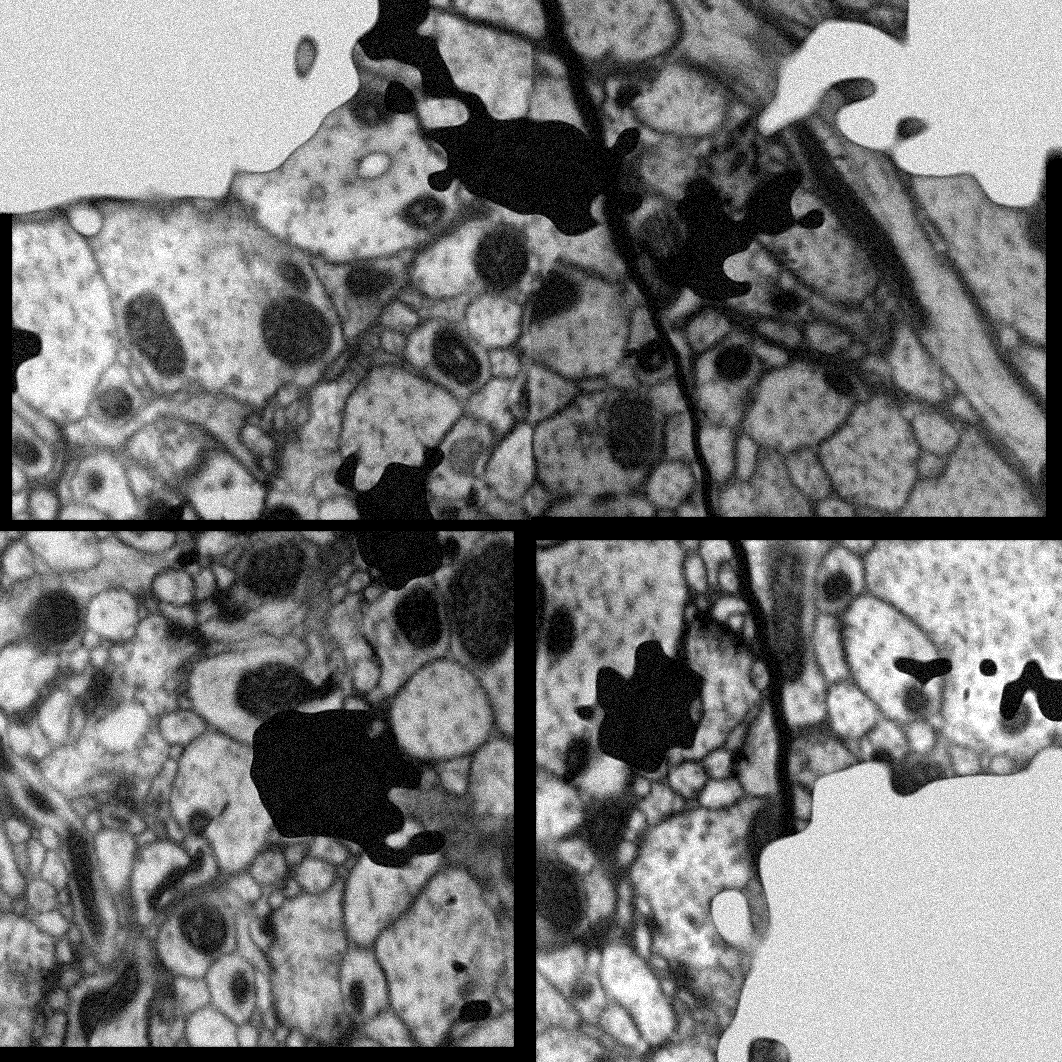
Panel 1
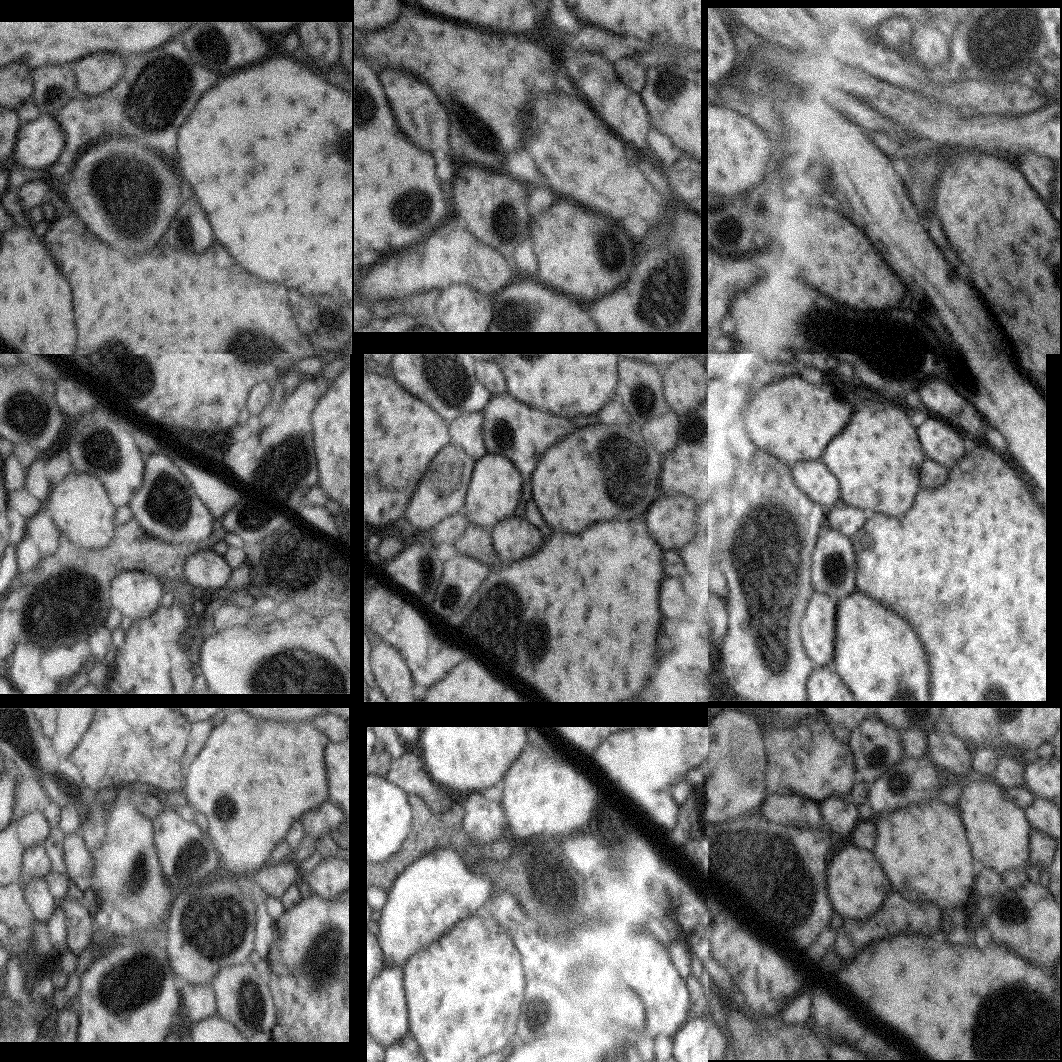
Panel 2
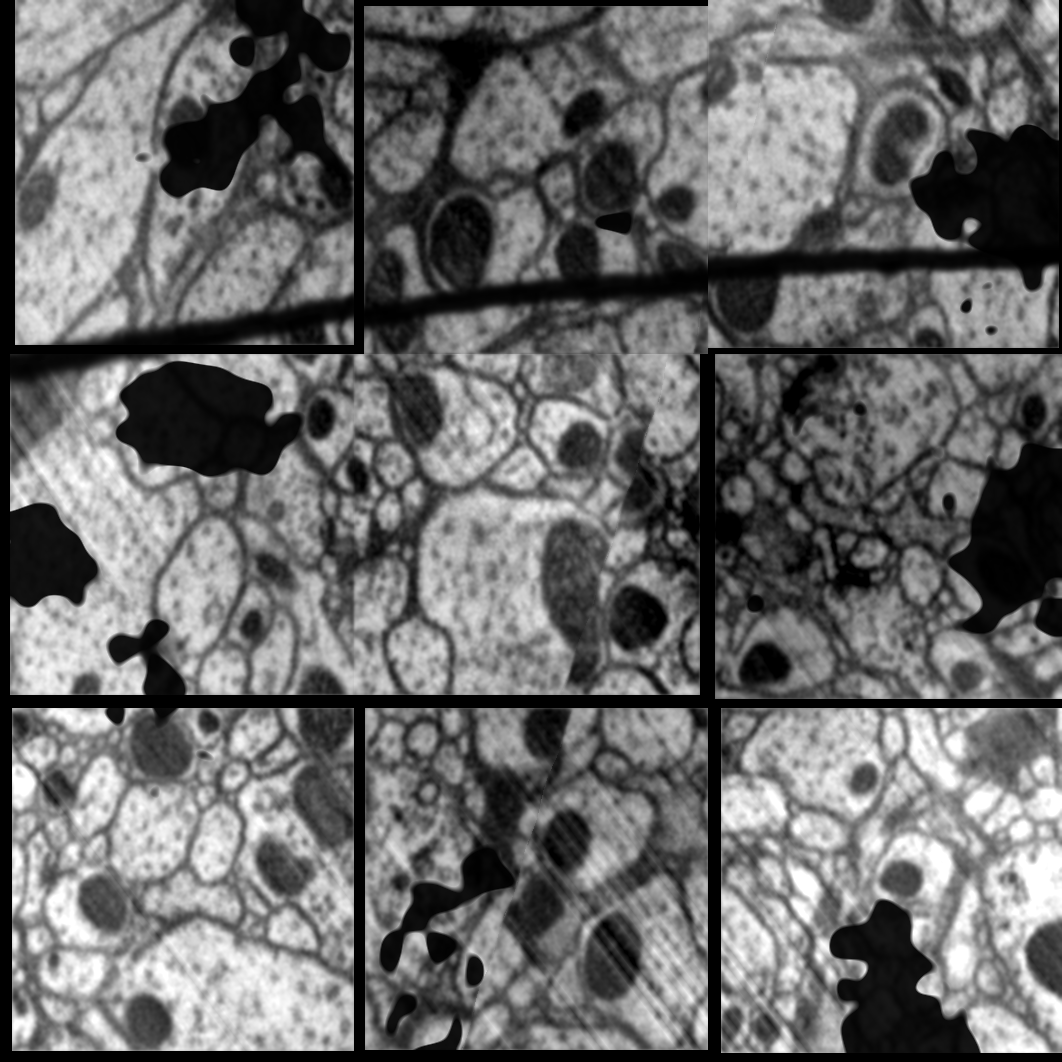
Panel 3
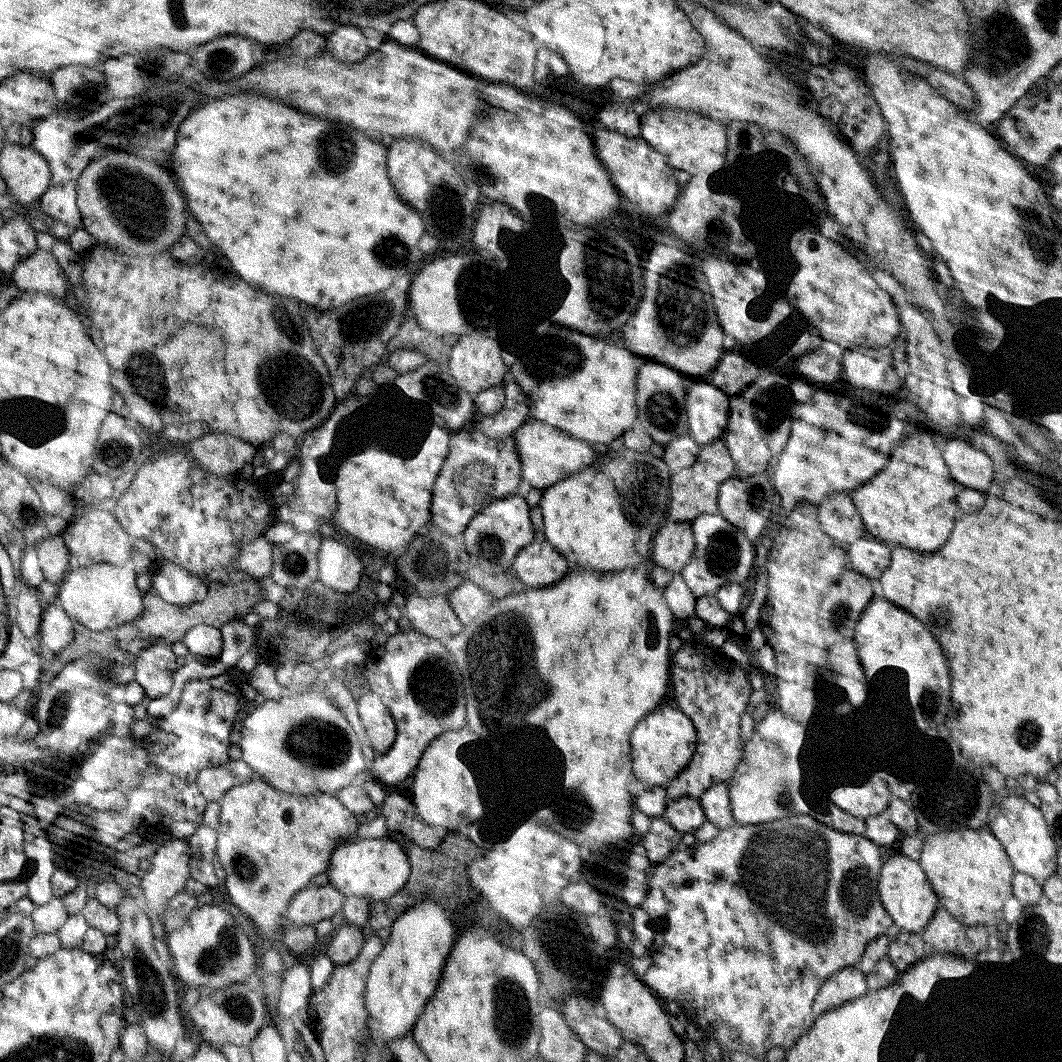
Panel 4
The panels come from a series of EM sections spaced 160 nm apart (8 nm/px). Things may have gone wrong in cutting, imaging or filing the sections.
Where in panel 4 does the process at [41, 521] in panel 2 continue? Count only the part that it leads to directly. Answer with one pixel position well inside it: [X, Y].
[58, 632]

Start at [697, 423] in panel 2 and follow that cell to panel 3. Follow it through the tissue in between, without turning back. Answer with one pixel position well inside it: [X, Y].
[365, 403]

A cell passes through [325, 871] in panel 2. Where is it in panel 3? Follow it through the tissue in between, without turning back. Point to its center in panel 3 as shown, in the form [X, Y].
[770, 874]

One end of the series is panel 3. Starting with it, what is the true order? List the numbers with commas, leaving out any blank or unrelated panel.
3, 4, 1, 2

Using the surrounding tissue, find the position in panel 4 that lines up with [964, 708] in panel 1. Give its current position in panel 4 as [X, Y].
[984, 717]

